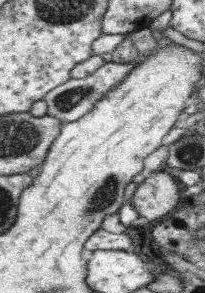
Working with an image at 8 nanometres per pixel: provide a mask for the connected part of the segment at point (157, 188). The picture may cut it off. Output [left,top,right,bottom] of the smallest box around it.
[130,172,184,221]

